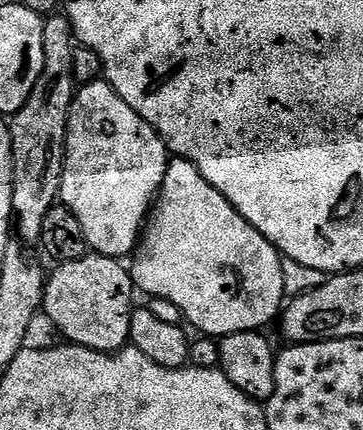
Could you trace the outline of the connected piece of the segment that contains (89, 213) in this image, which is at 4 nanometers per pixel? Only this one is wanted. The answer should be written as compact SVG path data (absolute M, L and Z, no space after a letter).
M105 81L84 83L71 102L71 116L67 119L67 154L63 156L63 180L59 190L62 206L68 207L81 221L88 248L96 255L108 255L122 260L134 252L145 226L145 220L159 194L159 186L167 172L169 152L163 138Z

